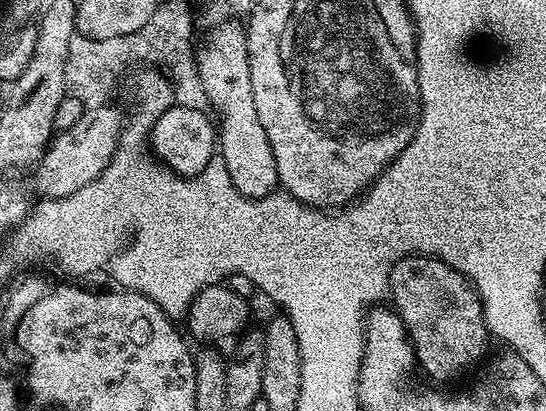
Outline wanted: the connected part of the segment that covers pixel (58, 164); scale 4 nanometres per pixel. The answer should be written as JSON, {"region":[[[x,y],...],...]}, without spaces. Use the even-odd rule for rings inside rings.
{"region":[[[106,103],[99,108],[87,108],[76,126],[68,126],[68,130],[58,132],[36,168],[41,195],[55,200],[61,196],[76,194],[80,186],[88,186],[88,182],[97,178],[113,158],[123,127],[124,116],[122,120],[121,114]]]}

